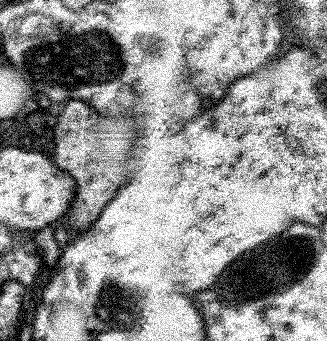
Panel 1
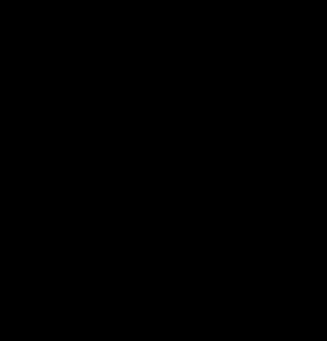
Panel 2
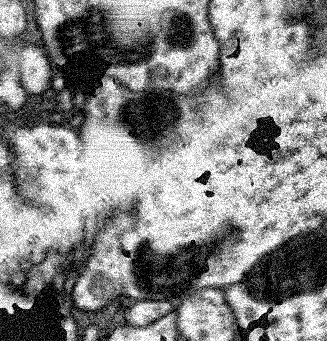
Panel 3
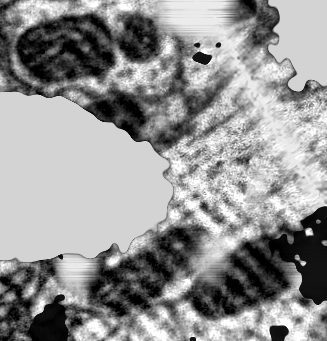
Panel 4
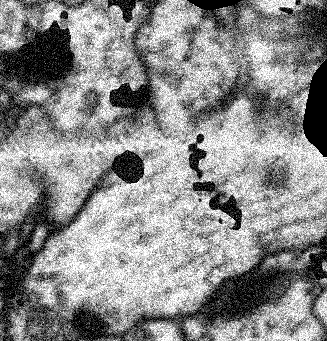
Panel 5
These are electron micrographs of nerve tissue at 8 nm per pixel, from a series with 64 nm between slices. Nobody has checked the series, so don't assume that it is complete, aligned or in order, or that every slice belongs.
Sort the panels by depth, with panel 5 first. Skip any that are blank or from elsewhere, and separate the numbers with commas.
5, 1, 3, 4

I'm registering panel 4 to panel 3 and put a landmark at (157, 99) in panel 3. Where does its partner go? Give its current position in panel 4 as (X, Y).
(117, 106)

